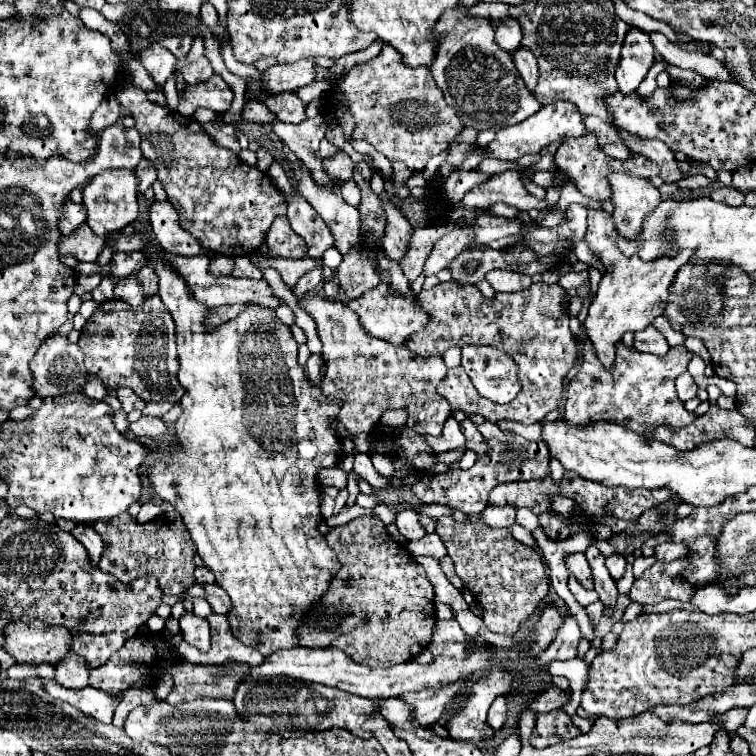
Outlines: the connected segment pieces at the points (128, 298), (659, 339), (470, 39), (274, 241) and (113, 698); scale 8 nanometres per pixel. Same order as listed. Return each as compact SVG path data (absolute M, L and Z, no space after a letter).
M130 275L126 279L120 279L114 287L114 293L116 293L118 299L130 303L132 307L138 307L146 299L146 295L144 295L144 291L142 291L142 287L140 287L140 283L134 275Z
M646 327L642 331L634 333L634 349L636 351L644 351L644 353L652 353L652 355L660 355L664 357L670 349L668 341L664 339L664 335L654 327Z
M450 9L436 23L436 31L446 31L446 37L440 39L436 59L434 59L430 69L432 69L436 85L444 93L446 103L456 109L456 115L460 115L460 119L466 127L472 127L476 131L484 131L484 129L498 131L500 127L516 125L516 123L528 119L530 115L534 115L540 109L540 103L530 93L530 89L524 85L518 69L514 67L512 57L504 49L498 47L498 43L494 39L494 29L492 29L488 19L470 17L470 15L460 13L458 9Z
M276 217L268 229L268 257L282 259L302 259L306 257L308 247L302 243L298 233L290 227L288 217Z
M44 679L44 687L54 699L74 705L84 715L90 715L90 717L98 719L100 723L112 723L114 709L120 705L120 701L124 697L122 691L120 691L120 695L108 695L106 691L100 691L96 687L64 689L64 687L60 687L60 683L56 683L52 679Z

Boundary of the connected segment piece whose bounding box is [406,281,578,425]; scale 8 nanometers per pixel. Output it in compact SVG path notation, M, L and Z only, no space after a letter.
M452 281L440 283L430 291L420 291L420 307L424 307L428 315L432 315L432 323L428 323L424 331L412 333L406 347L412 353L424 357L444 355L450 347L464 347L468 343L492 345L502 349L518 365L518 379L522 391L516 395L514 401L498 405L490 399L484 399L461 365L448 369L445 378L461 382L440 383L440 387L436 389L438 395L450 403L452 411L464 411L468 417L474 413L484 415L494 425L502 419L524 425L540 423L546 413L558 409L564 395L562 379L578 357L576 341L568 327L568 315L560 309L562 295L564 289L560 285L548 287L544 283L532 283L524 291L496 293L494 299L486 299L474 285L456 287L456 283Z

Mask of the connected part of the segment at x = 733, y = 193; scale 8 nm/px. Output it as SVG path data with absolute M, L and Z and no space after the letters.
M718 187L718 189L712 191L710 197L716 199L716 201L720 201L720 203L728 203L732 207L738 207L738 205L744 203L744 193L738 191L738 189L734 189L734 187Z

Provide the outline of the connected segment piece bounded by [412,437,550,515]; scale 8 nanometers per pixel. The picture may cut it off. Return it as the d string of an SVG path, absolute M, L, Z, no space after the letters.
M514 437L510 447L502 447L500 441L496 439L486 439L486 441L490 445L490 455L482 459L478 457L472 469L466 469L466 471L450 469L448 473L440 473L434 477L423 473L418 485L412 487L412 493L424 503L442 503L442 505L450 505L452 509L464 511L468 515L476 515L476 513L482 513L490 491L498 483L530 481L530 479L542 479L550 475L550 467L548 467L550 451L548 447L544 447L542 441L532 443L532 441L526 441L524 437Z

